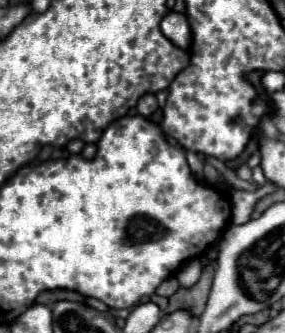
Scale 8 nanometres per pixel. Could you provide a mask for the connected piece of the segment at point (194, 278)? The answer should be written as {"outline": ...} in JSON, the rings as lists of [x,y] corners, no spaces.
{"outline":[[[191,259],[189,263],[185,263],[177,273],[177,281],[181,283],[181,287],[193,287],[201,277],[201,269],[203,267],[201,267],[199,259]]]}

